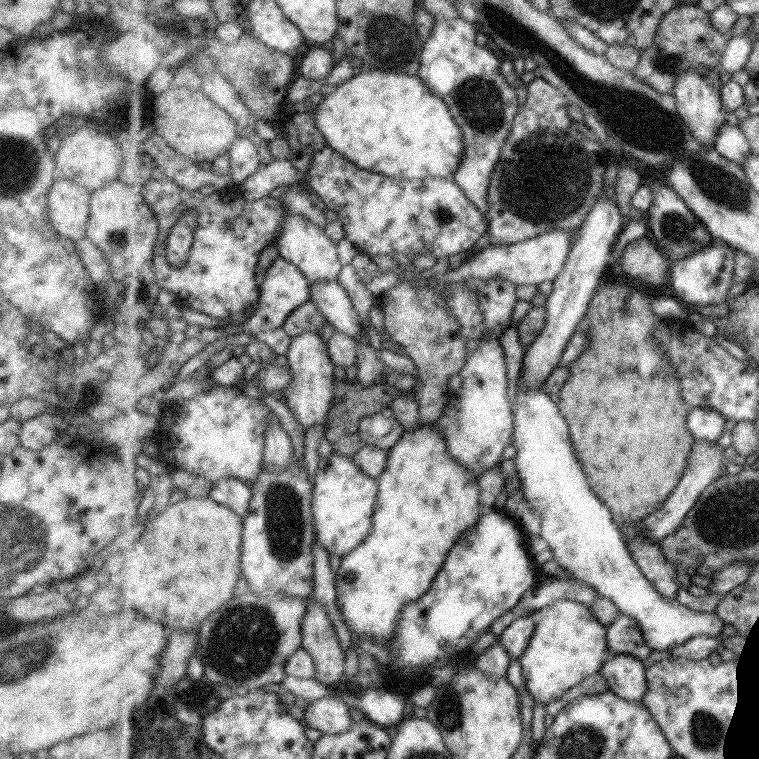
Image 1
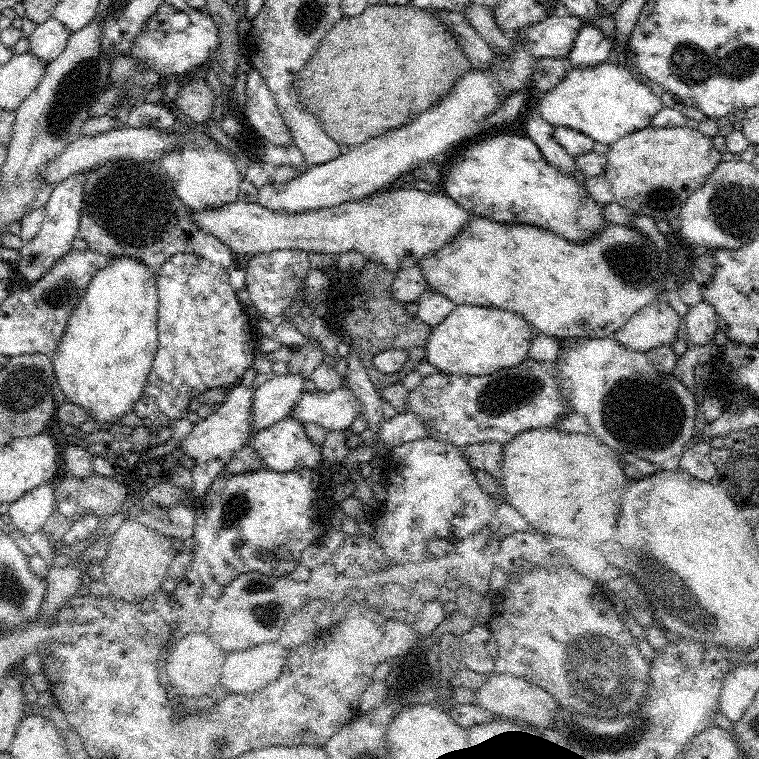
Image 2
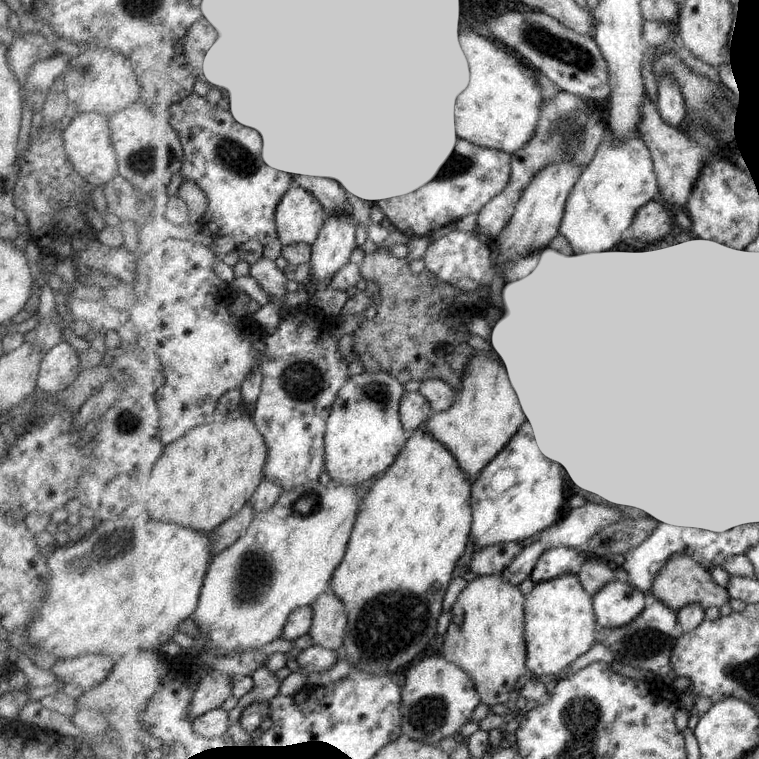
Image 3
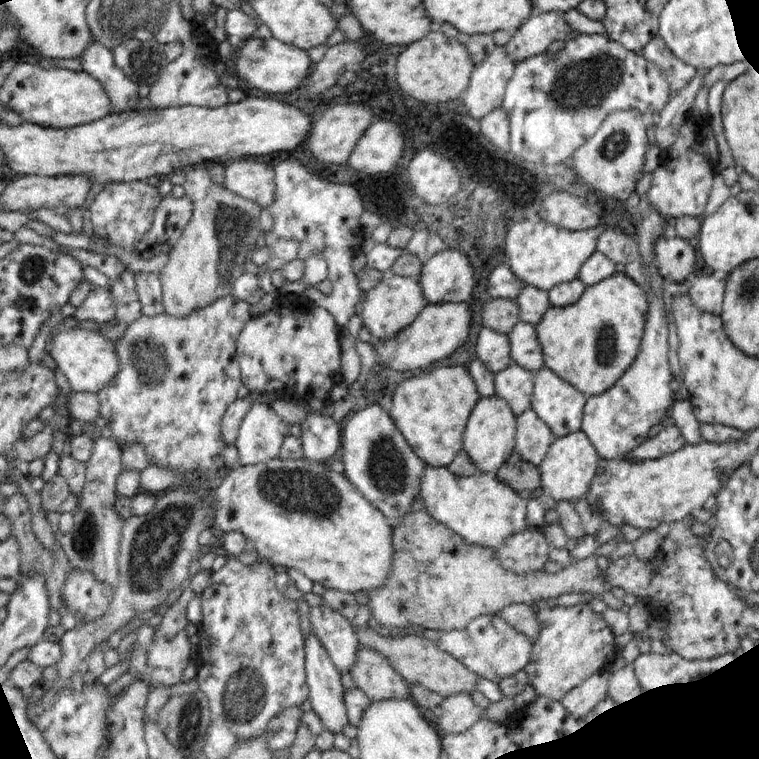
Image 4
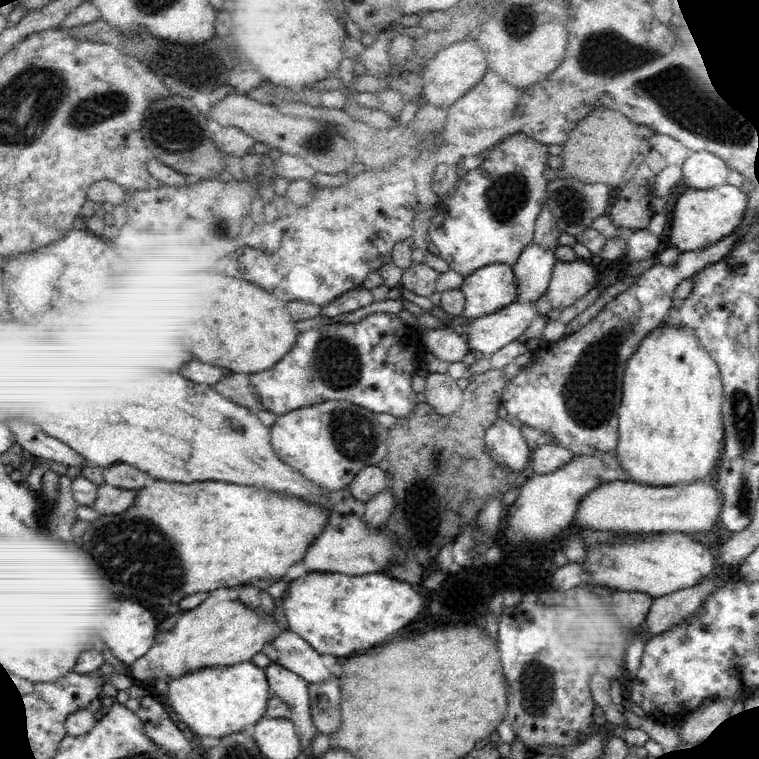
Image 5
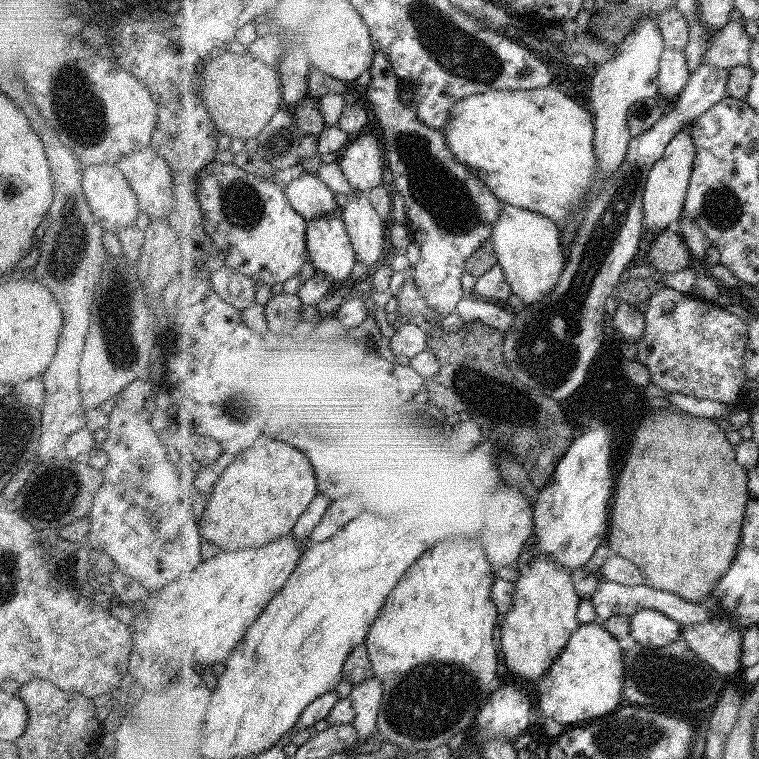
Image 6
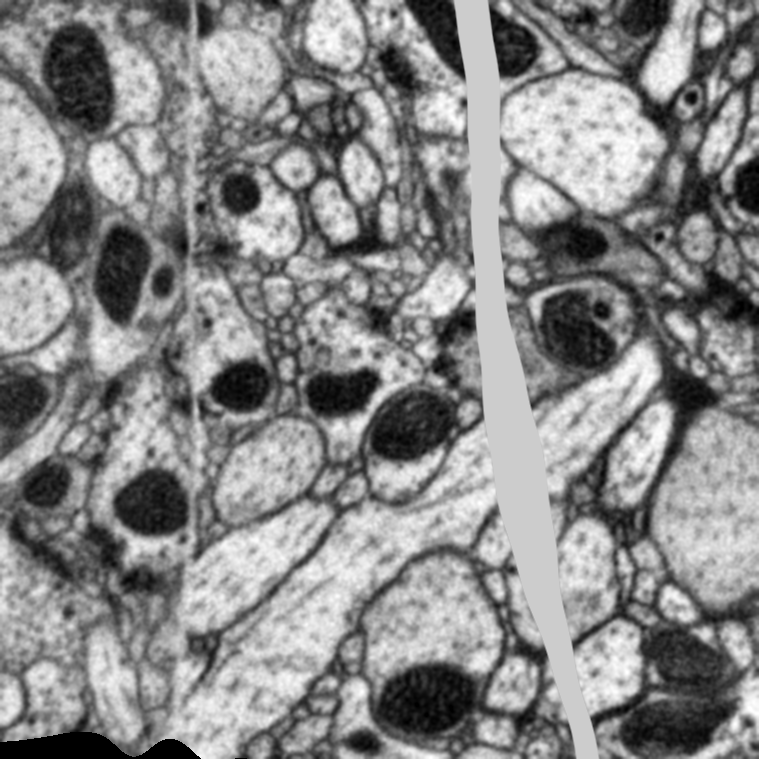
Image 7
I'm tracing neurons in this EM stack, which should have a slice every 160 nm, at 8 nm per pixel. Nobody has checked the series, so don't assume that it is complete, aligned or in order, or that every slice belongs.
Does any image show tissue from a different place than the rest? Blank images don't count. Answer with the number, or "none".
4

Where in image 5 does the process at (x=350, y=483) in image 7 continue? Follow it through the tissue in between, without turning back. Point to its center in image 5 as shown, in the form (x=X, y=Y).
(x=236, y=388)

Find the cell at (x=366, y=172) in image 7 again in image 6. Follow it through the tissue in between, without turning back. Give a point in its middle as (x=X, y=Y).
(x=366, y=226)

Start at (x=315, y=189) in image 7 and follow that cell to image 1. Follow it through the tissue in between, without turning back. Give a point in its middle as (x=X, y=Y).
(x=286, y=288)

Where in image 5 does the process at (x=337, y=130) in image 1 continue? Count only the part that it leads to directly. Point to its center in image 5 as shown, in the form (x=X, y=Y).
(x=671, y=421)

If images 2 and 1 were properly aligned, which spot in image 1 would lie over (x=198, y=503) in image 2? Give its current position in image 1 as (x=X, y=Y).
(x=237, y=186)

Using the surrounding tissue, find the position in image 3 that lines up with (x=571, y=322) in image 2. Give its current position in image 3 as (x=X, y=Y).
(x=358, y=534)

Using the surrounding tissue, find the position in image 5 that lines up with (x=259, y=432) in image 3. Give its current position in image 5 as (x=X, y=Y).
(x=272, y=351)

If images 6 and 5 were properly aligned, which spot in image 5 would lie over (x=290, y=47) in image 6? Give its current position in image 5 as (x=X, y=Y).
(x=668, y=174)

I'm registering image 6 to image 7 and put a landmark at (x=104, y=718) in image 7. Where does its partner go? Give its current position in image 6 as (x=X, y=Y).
(x=112, y=734)

